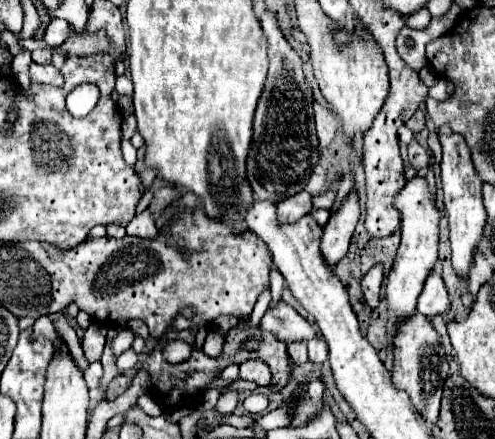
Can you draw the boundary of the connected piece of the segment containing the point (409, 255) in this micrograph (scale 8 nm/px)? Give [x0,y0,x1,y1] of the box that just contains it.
[386,177,440,357]

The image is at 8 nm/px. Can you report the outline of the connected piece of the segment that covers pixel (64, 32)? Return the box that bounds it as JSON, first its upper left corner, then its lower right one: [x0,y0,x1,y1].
[44,19,70,47]

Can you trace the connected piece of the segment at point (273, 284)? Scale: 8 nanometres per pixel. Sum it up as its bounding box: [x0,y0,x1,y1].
[270,269,284,307]

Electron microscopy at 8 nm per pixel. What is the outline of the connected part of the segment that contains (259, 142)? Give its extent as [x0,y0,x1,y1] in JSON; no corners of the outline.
[248,11,318,203]

